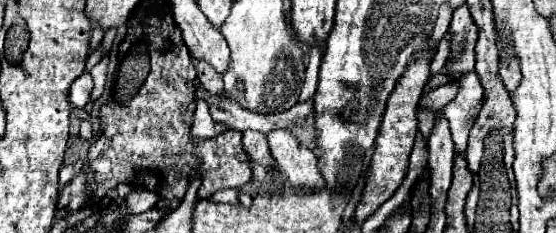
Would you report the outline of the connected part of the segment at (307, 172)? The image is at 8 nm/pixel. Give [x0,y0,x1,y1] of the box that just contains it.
[266,128,324,188]

